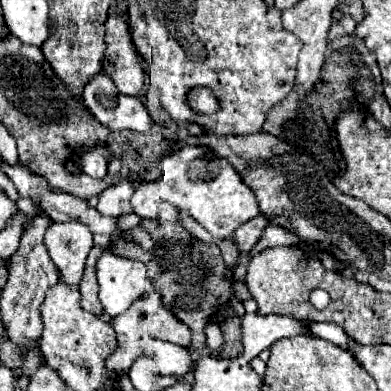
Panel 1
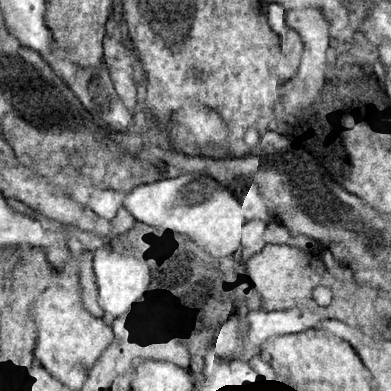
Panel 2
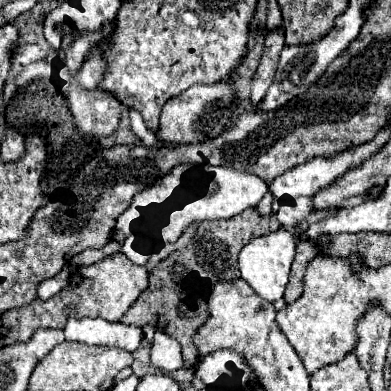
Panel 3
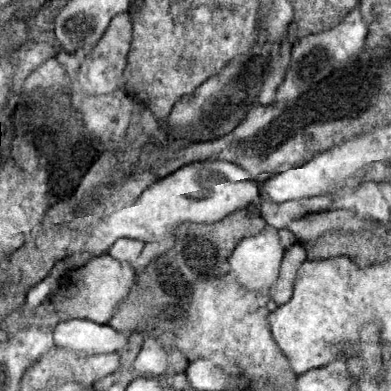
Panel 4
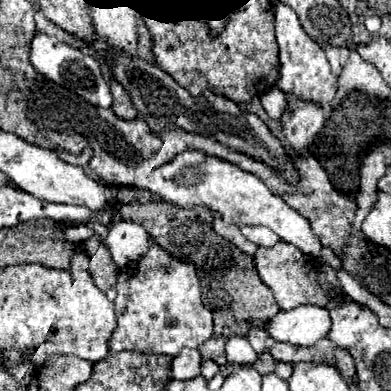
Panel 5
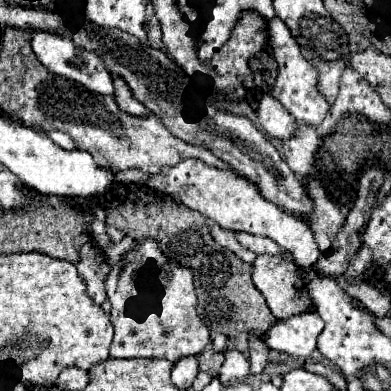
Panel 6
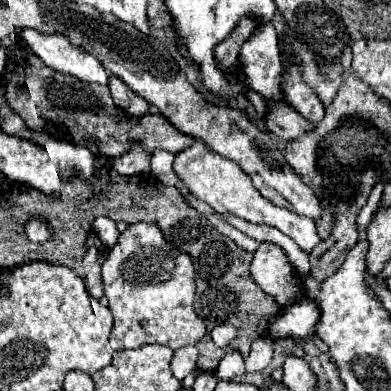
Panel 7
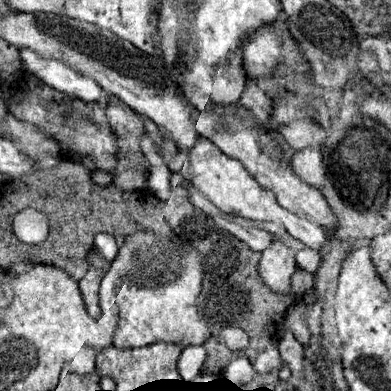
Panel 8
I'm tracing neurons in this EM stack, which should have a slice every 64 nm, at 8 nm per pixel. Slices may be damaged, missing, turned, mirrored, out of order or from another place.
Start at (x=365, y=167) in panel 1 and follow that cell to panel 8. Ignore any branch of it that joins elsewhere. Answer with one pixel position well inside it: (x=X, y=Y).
(x=390, y=251)

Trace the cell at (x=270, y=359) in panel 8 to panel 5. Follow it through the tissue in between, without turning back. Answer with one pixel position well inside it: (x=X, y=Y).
(x=256, y=336)

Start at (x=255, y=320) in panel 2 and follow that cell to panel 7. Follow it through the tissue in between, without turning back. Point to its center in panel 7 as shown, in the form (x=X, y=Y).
(x=296, y=323)

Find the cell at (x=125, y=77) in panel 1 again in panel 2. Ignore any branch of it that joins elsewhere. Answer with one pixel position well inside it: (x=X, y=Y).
(x=117, y=63)

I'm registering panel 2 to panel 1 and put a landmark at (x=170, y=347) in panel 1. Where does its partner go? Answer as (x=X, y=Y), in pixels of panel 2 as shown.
(x=168, y=370)

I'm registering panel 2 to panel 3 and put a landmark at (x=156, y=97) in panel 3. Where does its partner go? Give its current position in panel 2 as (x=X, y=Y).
(x=232, y=110)

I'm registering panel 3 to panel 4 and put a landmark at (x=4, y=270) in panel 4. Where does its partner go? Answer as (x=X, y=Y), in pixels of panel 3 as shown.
(x=14, y=267)

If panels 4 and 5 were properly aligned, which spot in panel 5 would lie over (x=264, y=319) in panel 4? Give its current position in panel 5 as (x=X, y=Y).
(x=121, y=306)

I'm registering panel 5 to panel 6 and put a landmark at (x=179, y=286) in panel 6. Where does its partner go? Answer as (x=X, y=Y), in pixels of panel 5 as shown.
(x=184, y=276)

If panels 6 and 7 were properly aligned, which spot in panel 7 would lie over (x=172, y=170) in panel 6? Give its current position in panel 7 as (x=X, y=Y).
(x=170, y=161)

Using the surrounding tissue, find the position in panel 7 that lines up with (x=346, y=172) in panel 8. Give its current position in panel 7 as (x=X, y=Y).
(x=340, y=172)

